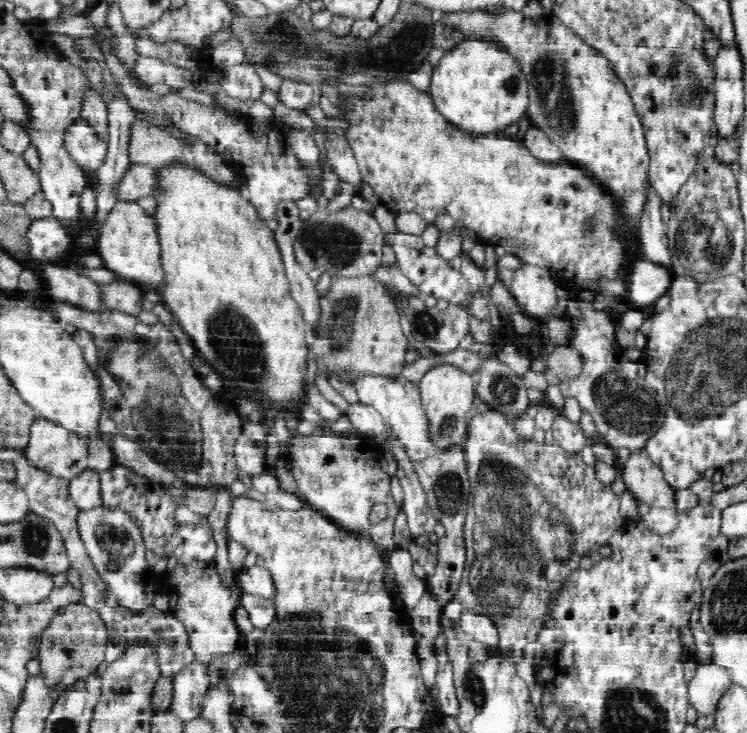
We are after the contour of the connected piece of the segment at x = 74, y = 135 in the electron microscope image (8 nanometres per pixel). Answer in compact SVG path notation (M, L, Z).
M83 117L64 130L63 145L69 155L81 166L92 170L107 162L108 143L108 136L103 136Z

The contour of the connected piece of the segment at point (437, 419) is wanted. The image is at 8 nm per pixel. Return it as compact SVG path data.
M455 364L432 365L418 382L422 388L424 409L432 419L432 429L439 438L440 445L448 445L453 441L464 441L467 430L467 418L474 411L472 408L476 390L474 376L458 368Z

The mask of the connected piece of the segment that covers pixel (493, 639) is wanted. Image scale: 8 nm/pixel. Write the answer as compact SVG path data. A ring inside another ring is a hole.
M464 609L460 625L470 639L486 644L497 651L500 635L498 634L498 627L491 617Z

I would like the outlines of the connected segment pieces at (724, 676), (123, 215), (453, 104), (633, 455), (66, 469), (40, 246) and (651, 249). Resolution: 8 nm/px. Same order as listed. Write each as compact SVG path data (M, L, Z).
M713 664L702 666L687 681L687 701L700 716L716 712L718 701L731 684L728 671Z
M118 201L115 204L104 226L101 228L96 253L103 259L105 268L112 270L120 281L135 283L141 287L154 288L160 286L165 280L165 272L161 261L162 247L157 218L146 213L136 202Z
M474 40L464 41L456 48L447 50L433 68L431 84L427 90L432 97L436 111L452 126L474 135L487 135L496 131L504 131L509 124L518 122L525 116L528 104L528 81L522 75L520 67L508 58L500 48L488 44L477 43Z
M645 450L630 451L619 470L627 490L637 501L674 509L675 490L668 486L660 467Z
M36 417L31 425L28 438L27 446L23 449L23 456L31 466L50 473L54 478L69 481L88 469L87 438L80 433L56 425L52 420L44 417Z
M53 216L32 220L27 238L33 258L43 262L60 260L68 256L74 239Z
M651 192L651 203L643 214L643 238L641 249L644 258L671 271L672 253L669 247L667 226L660 217L660 205L664 200Z

